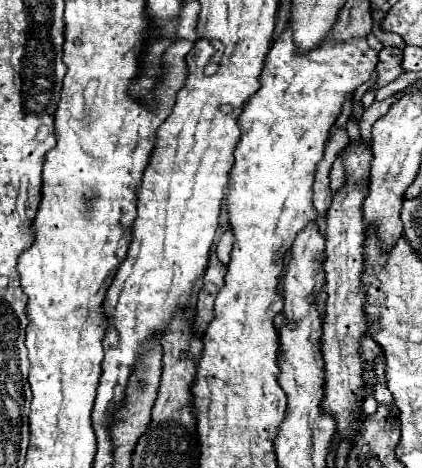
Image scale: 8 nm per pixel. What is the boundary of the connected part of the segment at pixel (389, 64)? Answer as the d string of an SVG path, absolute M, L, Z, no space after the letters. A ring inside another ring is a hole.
M385 47L381 49L379 53L379 63L377 63L377 73L379 73L379 79L377 79L377 89L387 85L389 81L393 81L397 75L403 73L403 67L401 67L401 55L403 51L397 49L397 47Z

